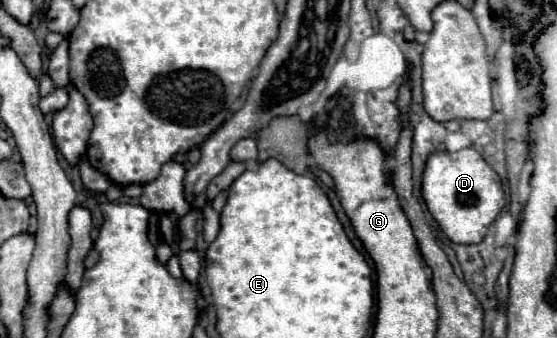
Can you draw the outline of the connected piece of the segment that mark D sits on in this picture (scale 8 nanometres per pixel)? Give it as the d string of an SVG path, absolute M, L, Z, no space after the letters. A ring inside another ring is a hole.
M473 147L455 153L441 151L429 155L423 171L421 195L427 203L429 213L439 223L443 233L453 243L463 245L481 243L487 233L487 227L505 207L505 193L499 175L485 163L481 153L477 153Z

